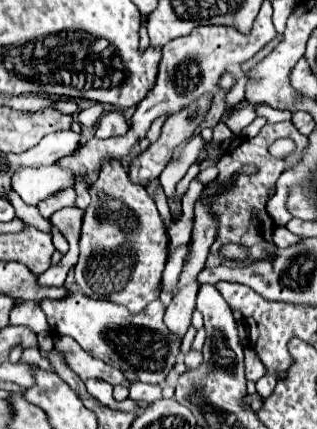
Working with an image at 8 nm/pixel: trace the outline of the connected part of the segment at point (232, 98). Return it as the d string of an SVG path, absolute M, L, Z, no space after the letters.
M241 77L241 79L235 83L235 87L227 91L227 97L225 97L225 103L227 103L227 107L225 107L225 113L227 113L227 111L231 111L235 105L239 105L239 103L243 101L243 97L245 97L245 87L247 87L247 81L249 81L249 77Z

